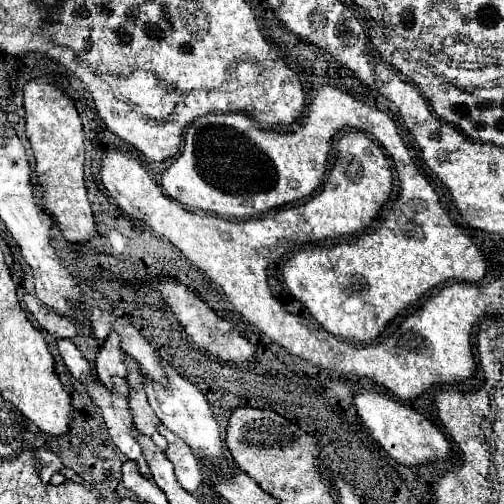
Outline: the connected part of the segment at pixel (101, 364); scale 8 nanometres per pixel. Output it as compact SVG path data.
M114 331L106 337L106 341L100 345L100 351L96 355L96 373L98 379L104 383L104 387L112 389L112 377L126 377L126 367L124 367L124 353L120 351L120 339Z

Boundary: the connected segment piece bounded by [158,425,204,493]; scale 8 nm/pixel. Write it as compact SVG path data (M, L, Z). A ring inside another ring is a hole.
M158 425L158 433L168 441L166 457L174 465L174 473L178 483L188 491L196 491L204 479L204 463L192 453L192 449L164 425Z

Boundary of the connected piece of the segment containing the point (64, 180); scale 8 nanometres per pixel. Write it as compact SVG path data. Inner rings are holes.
M38 77L30 79L24 85L24 109L26 109L26 137L32 145L34 157L36 157L36 177L40 177L38 183L38 197L40 205L56 219L62 235L76 243L76 241L88 241L98 235L90 201L86 197L86 185L84 185L84 133L82 133L82 121L78 117L78 111L74 107L74 101L68 93L58 89L54 83Z

